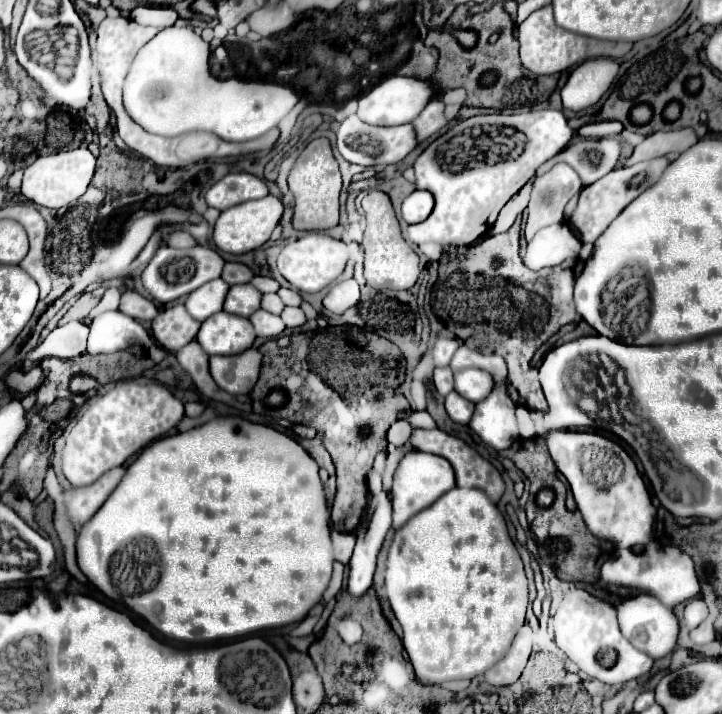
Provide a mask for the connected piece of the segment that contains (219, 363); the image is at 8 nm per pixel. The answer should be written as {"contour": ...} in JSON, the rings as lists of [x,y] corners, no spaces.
{"contour":[[[248,349],[238,355],[214,355],[210,357],[210,373],[220,389],[238,395],[250,393],[262,365],[258,349]]]}

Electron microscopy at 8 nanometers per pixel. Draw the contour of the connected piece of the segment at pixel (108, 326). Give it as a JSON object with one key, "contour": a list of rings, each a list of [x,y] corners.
{"contour":[[[106,311],[90,323],[88,353],[118,353],[132,345],[150,349],[154,345],[148,331],[132,317],[120,311]]]}

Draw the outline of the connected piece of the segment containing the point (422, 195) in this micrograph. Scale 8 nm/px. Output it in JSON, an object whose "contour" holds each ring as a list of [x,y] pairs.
{"contour":[[[414,191],[402,203],[402,217],[406,223],[422,223],[434,209],[434,197],[430,191]]]}

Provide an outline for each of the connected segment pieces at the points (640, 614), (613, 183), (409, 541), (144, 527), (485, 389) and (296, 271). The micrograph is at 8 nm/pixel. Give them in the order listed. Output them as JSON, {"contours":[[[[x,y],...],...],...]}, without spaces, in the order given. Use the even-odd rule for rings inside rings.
{"contours":[[[[636,595],[632,599],[620,601],[616,609],[620,631],[626,639],[630,639],[630,643],[634,643],[634,647],[640,647],[640,651],[646,651],[646,655],[650,655],[652,659],[660,659],[672,651],[678,637],[678,619],[668,607],[662,607],[658,599]]],[[[658,157],[658,159],[650,159],[650,161],[642,161],[638,165],[632,167],[620,167],[610,171],[608,175],[604,175],[602,179],[598,179],[596,183],[592,183],[590,187],[584,187],[578,199],[578,205],[572,213],[572,217],[568,219],[568,227],[570,231],[576,235],[576,239],[580,239],[582,243],[594,243],[604,231],[606,227],[622,213],[622,209],[636,199],[644,189],[648,189],[650,185],[654,185],[660,175],[664,173],[664,169],[668,167],[666,157]]],[[[454,487],[394,533],[386,561],[386,595],[402,625],[404,649],[420,683],[472,679],[506,655],[516,631],[524,625],[528,585],[506,521],[484,491]]],[[[218,417],[196,429],[162,437],[150,443],[148,447],[144,447],[142,453],[126,469],[126,475],[122,477],[118,487],[112,491],[106,503],[98,509],[94,519],[90,519],[90,523],[86,523],[86,527],[78,531],[78,539],[76,539],[78,567],[106,597],[120,601],[122,595],[118,587],[112,583],[112,577],[108,571],[110,555],[114,555],[114,551],[118,551],[122,543],[132,543],[142,535],[150,535],[150,531],[158,535],[158,551],[162,551],[162,563],[166,563],[166,575],[162,575],[162,579],[166,579],[166,603],[162,603],[162,611],[158,611],[158,623],[150,623],[150,625],[162,635],[178,641],[198,643],[198,641],[212,641],[212,639],[234,639],[234,637],[244,637],[262,629],[274,629],[274,627],[284,627],[284,625],[302,621],[308,615],[308,611],[322,599],[322,593],[328,587],[328,581],[332,575],[334,555],[332,555],[332,541],[330,541],[330,523],[328,523],[324,487],[318,477],[316,461],[292,437],[272,427],[244,421],[240,417]],[[316,579],[324,579],[322,581],[324,585],[316,585]]],[[[460,369],[454,373],[454,389],[464,397],[470,399],[472,403],[478,403],[482,399],[488,397],[488,393],[492,391],[492,377],[482,371],[482,369]]],[[[308,231],[304,237],[284,245],[282,253],[278,255],[278,271],[294,289],[304,293],[318,293],[340,277],[340,273],[346,267],[346,261],[348,261],[346,243],[332,239],[320,231]]]]}

